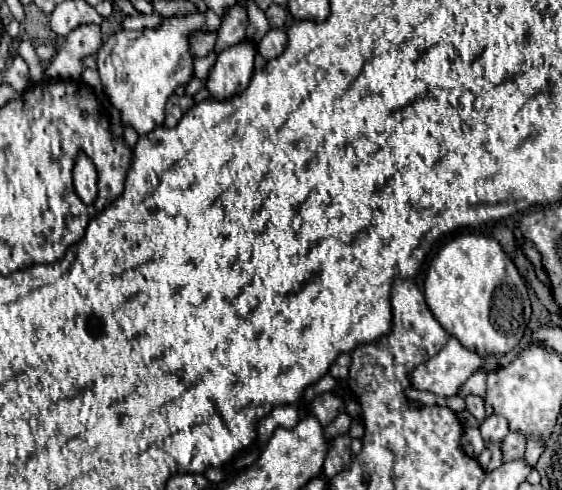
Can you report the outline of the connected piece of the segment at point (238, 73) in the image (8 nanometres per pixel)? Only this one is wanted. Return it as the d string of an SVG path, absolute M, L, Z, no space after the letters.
M240 42L222 50L206 82L212 98L230 98L242 92L252 78L254 56L256 48L250 42Z

